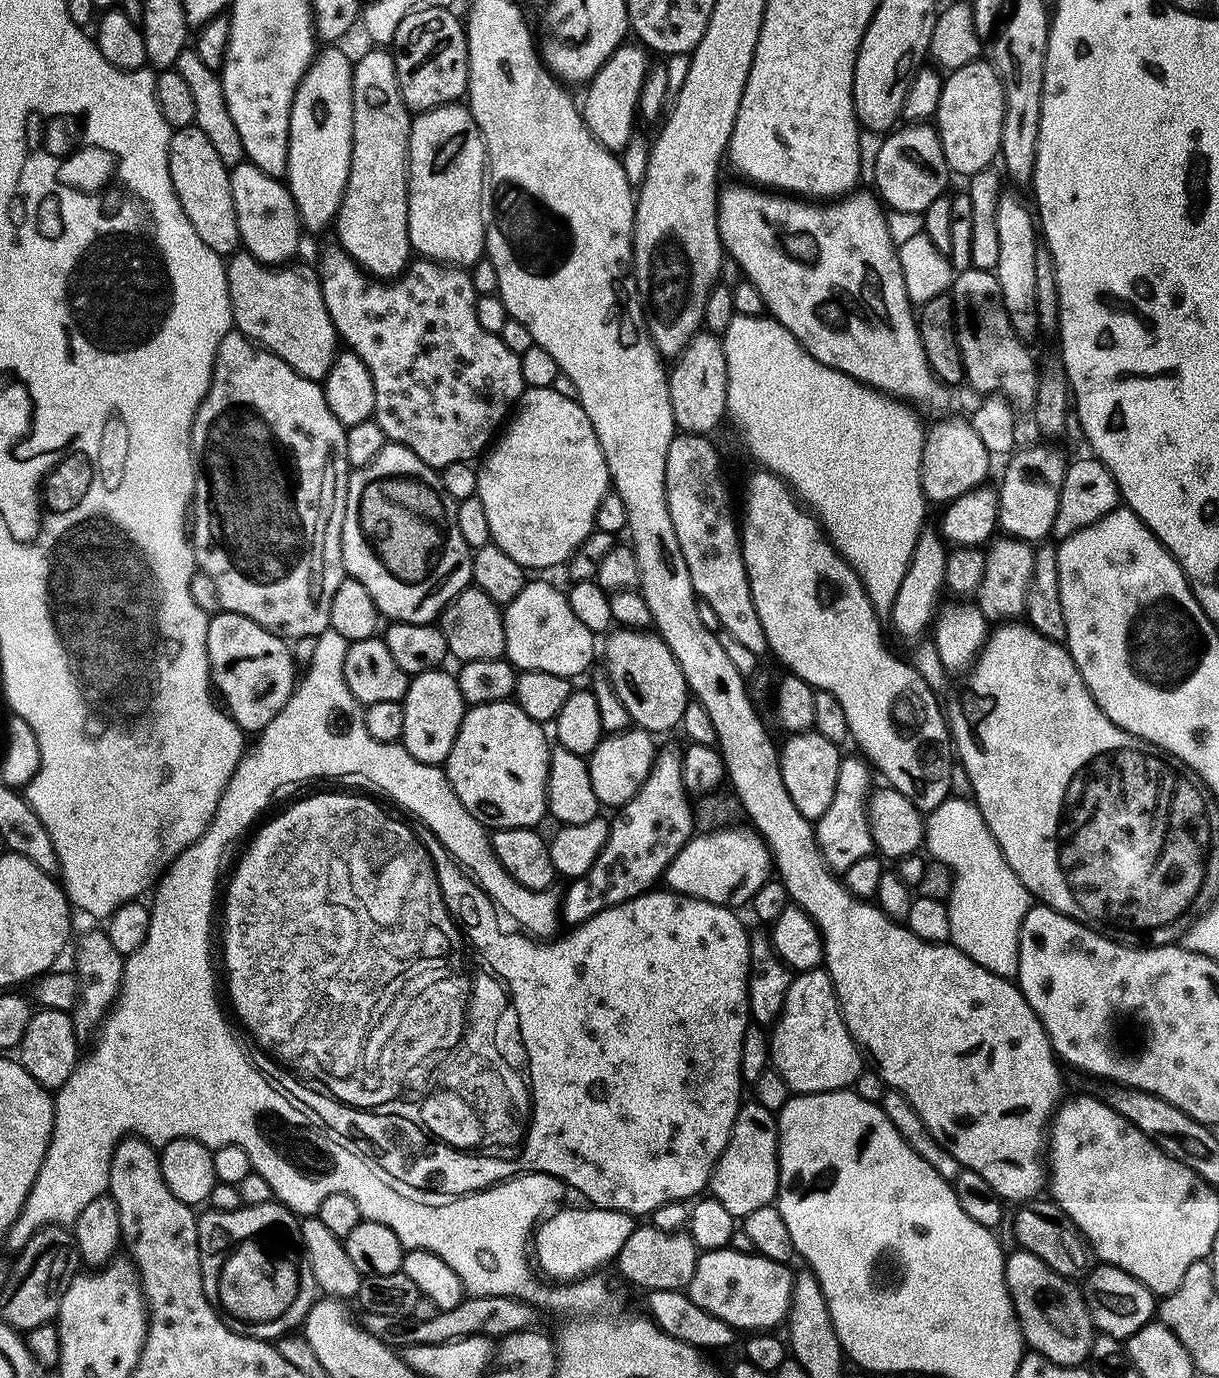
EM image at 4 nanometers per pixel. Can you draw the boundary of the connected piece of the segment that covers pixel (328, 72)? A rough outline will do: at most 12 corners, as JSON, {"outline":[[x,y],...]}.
{"outline":[[324,46],[290,110],[286,183],[305,229],[350,174],[352,65]]}

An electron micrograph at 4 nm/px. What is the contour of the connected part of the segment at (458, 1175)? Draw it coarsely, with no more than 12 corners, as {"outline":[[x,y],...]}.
{"outline":[[653,890],[547,942],[478,1116],[427,1093],[460,1196],[545,1172],[648,1218],[742,1103],[750,932]]}

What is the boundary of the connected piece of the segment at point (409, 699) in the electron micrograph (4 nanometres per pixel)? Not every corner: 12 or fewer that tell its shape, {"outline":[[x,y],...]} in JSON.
{"outline":[[445,670],[409,681],[404,749],[445,763],[466,703]]}

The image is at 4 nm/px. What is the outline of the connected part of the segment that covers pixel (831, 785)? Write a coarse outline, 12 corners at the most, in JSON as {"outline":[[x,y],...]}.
{"outline":[[815,730],[778,748],[794,806],[815,822],[834,798],[841,745]]}

